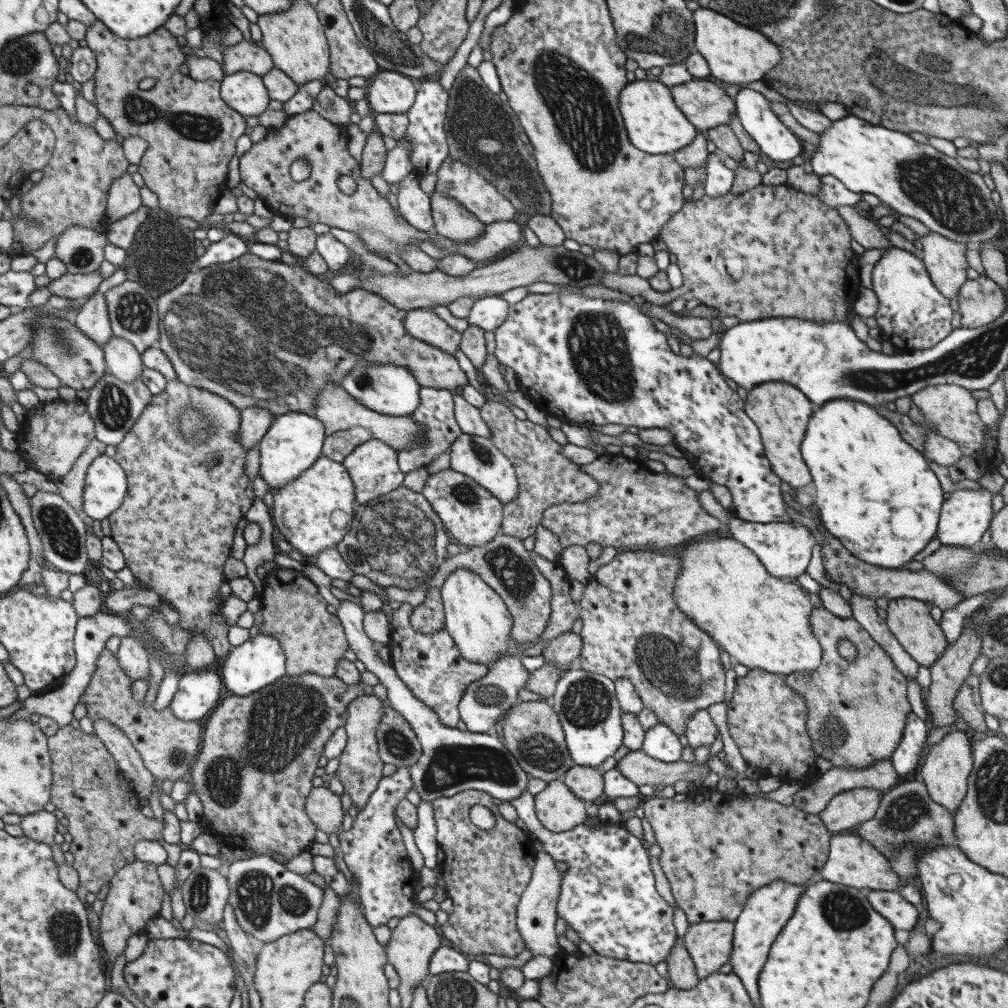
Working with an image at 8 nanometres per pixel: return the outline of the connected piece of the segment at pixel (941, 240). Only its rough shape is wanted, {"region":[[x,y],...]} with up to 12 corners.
{"region":[[938,232],[919,240],[933,285],[957,298],[967,281],[969,246]]}

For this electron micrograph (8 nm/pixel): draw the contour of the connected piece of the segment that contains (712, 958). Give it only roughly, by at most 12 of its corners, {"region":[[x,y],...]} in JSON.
{"region":[[730,921],[690,923],[682,939],[701,979],[731,959]]}

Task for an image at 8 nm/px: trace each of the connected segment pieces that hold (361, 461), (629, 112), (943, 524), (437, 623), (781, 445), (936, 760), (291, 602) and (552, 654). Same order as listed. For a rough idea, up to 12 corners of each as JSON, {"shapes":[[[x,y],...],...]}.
{"shapes":[[[370,439],[341,462],[356,504],[402,486],[397,450]],[[651,77],[622,89],[632,145],[674,154],[700,133],[671,87]],[[959,489],[943,502],[941,544],[980,545],[992,493]],[[441,589],[426,601],[410,615],[412,630],[436,634],[445,627]],[[752,388],[746,414],[772,470],[812,482],[801,442],[814,412],[798,388]],[[952,730],[931,747],[920,776],[954,813],[967,793],[972,744]],[[301,571],[264,579],[259,633],[286,674],[335,676],[343,625]],[[566,632],[547,642],[546,664],[568,671],[575,666],[583,641]]]}

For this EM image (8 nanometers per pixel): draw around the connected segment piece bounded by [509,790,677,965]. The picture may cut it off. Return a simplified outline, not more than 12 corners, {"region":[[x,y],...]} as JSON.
{"region":[[542,826],[569,866],[557,916],[594,953],[666,961],[677,939],[651,858],[622,826]]}

